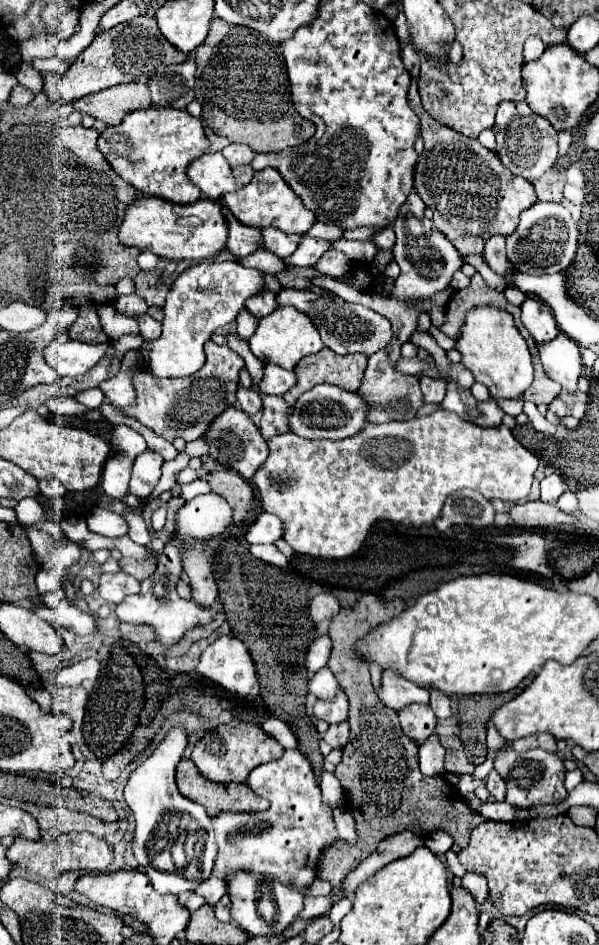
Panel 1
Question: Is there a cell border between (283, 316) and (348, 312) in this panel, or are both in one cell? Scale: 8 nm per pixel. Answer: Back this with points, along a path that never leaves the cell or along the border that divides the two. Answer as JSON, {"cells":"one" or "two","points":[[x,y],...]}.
{"cells":"two","points":[[278,306],[294,307],[301,311],[301,313],[306,313],[307,317],[311,318],[317,331],[319,331],[324,346]]}

